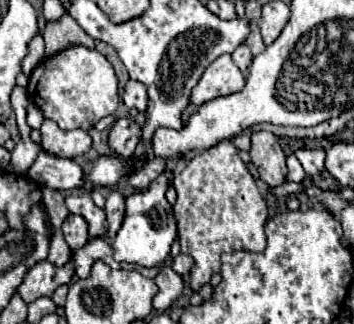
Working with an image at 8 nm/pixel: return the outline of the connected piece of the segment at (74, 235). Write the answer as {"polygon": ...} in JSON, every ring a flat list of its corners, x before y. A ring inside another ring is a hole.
{"polygon":[[69,214,63,222,63,234,65,234,65,242,69,244,71,250,79,250,87,244,89,240,89,232,87,232,87,222,81,216]]}

